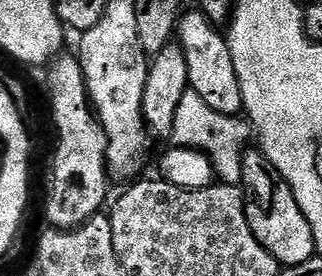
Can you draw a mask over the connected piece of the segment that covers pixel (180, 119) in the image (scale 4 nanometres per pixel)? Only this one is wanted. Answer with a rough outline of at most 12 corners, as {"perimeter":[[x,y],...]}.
{"perimeter":[[188,88],[174,111],[173,146],[212,158],[217,180],[241,184],[254,130]]}

